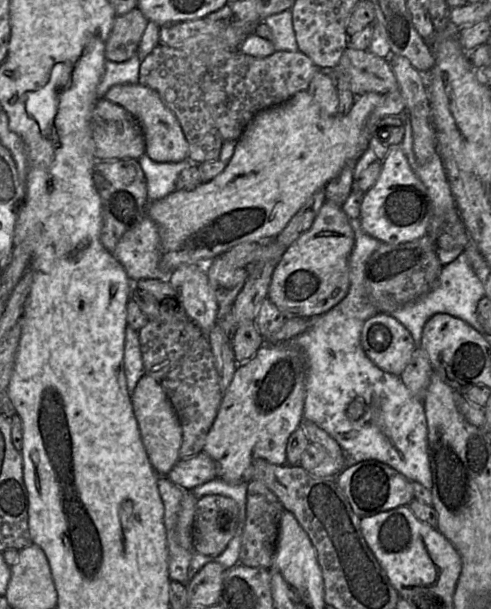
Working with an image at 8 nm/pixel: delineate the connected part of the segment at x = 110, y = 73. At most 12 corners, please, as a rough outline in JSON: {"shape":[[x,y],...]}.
{"shape":[[138,54],[124,62],[106,59],[96,90],[104,98],[114,85],[139,83]]}

